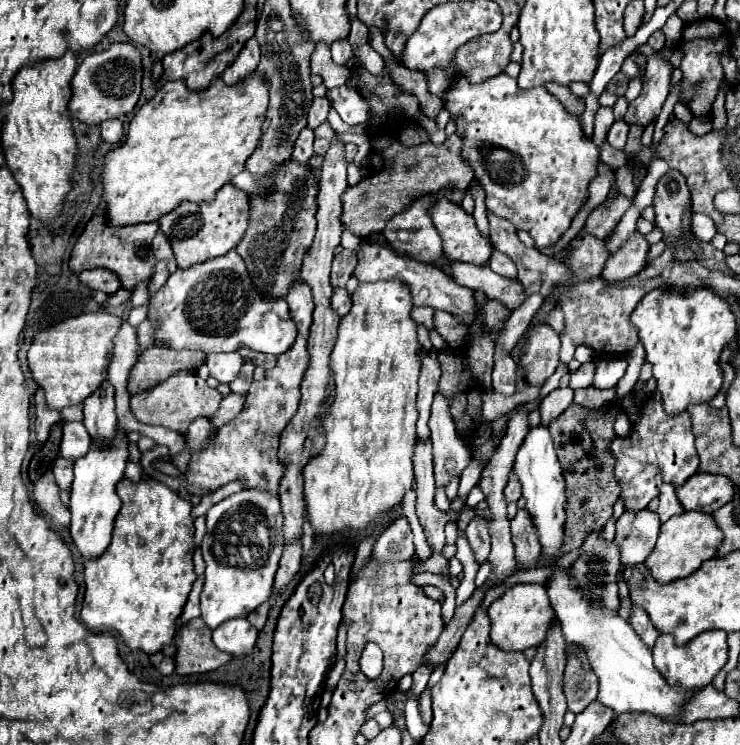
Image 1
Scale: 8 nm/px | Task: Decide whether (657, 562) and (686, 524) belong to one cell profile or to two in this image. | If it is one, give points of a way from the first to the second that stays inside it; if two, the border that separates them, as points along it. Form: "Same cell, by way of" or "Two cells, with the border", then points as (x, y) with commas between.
Same cell, by way of (676, 544)

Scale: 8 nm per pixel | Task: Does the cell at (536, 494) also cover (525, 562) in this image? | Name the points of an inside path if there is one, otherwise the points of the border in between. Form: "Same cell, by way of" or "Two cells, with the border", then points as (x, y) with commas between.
Two cells, with the border (526, 509), (528, 510), (529, 515), (532, 515), (533, 523), (536, 527), (537, 535), (540, 539), (540, 544), (542, 545), (542, 555)

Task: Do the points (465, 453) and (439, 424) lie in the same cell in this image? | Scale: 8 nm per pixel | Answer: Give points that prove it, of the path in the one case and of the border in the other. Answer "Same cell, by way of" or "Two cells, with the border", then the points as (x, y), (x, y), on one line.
Same cell, by way of (448, 441)

